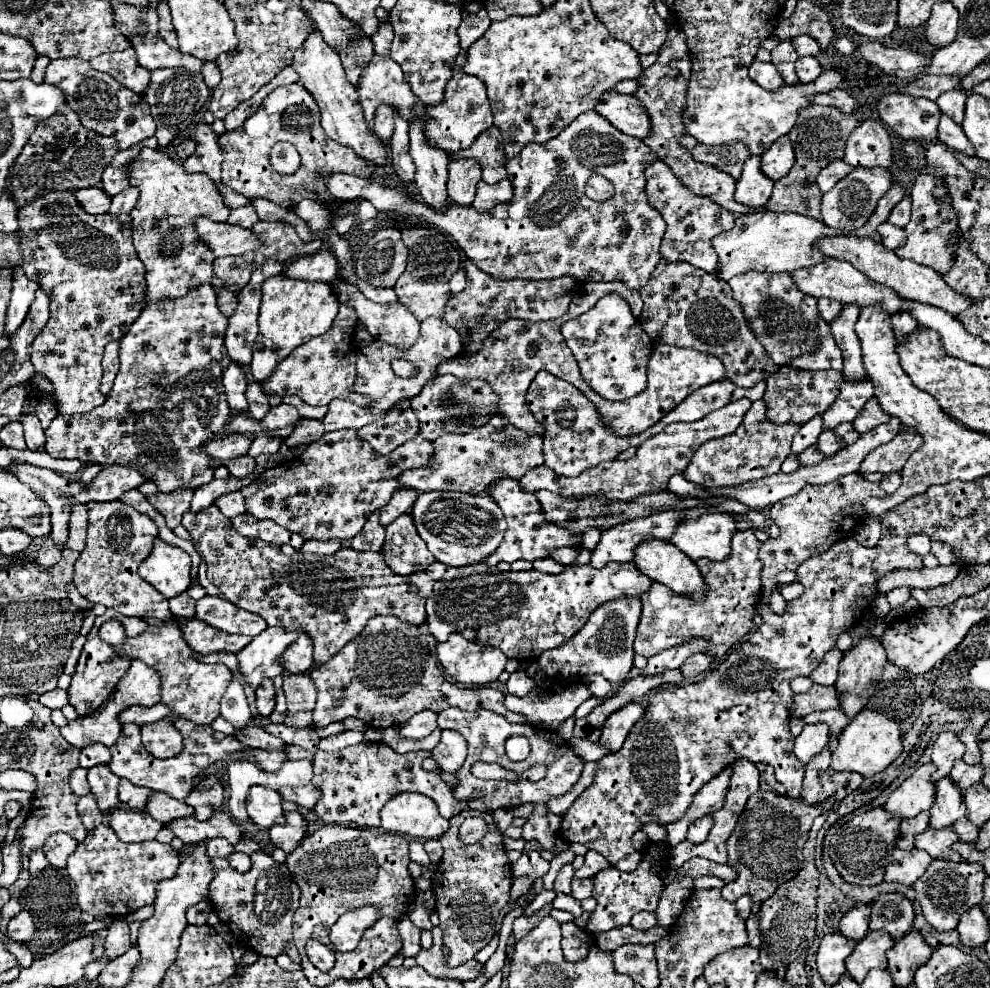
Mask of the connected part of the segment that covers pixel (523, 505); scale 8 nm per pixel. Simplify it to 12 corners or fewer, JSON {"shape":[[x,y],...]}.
{"shape":[[511,478],[487,494],[507,518],[485,564],[539,560],[577,536],[547,524],[535,494]]}

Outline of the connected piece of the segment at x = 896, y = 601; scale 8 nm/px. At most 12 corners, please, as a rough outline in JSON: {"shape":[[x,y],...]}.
{"shape":[[905,586],[887,592],[891,610],[901,608],[911,597],[911,589]]}

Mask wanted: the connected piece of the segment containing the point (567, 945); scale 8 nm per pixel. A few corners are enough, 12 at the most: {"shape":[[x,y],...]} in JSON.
{"shape":[[563,924],[563,954],[569,962],[587,956],[597,940],[575,924]]}

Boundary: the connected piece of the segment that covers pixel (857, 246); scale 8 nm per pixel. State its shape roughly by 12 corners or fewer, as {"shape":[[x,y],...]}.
{"shape":[[827,236],[817,250],[839,258],[905,300],[949,314],[971,300],[941,274],[871,238]]}

